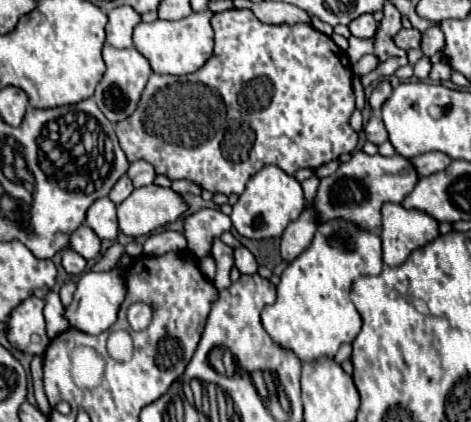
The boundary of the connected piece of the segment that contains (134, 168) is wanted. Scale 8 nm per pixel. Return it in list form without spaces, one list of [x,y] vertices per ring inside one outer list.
[[[134,161],[126,173],[130,179],[132,179],[132,185],[134,187],[144,187],[144,185],[150,185],[156,177],[156,171],[152,169],[150,163],[146,161]]]

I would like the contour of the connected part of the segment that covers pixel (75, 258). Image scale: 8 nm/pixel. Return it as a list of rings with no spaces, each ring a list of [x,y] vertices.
[[[68,249],[68,251],[62,251],[62,267],[70,275],[80,275],[86,271],[86,259],[82,259],[78,253]]]

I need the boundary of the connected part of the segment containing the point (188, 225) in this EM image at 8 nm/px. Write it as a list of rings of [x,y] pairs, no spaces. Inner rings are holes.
[[[200,209],[198,213],[190,215],[184,223],[184,235],[188,239],[190,251],[202,259],[210,255],[212,242],[220,237],[224,231],[230,231],[232,221],[220,209]]]

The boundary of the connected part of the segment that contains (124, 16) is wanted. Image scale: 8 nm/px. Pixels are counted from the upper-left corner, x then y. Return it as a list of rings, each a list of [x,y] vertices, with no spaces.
[[[116,7],[108,15],[106,41],[112,47],[132,47],[132,31],[140,23],[140,15],[132,7]]]

